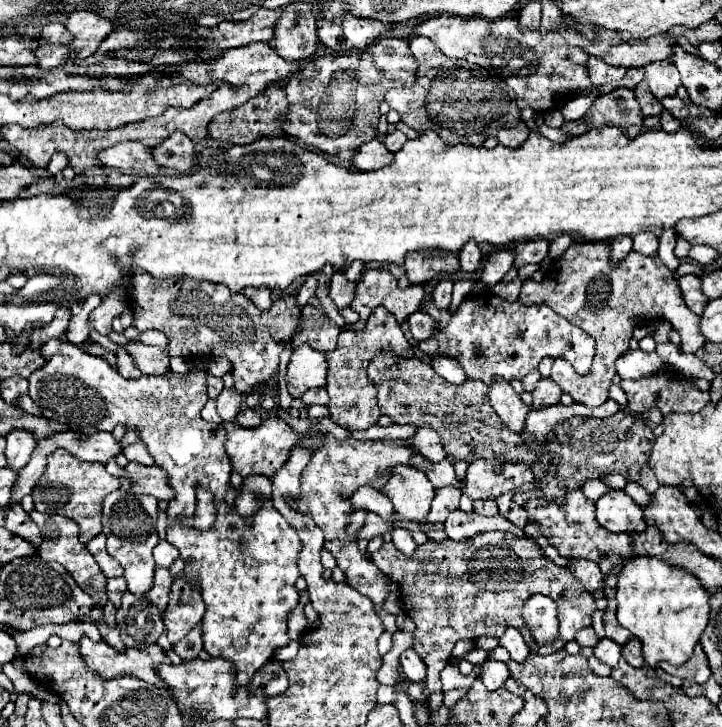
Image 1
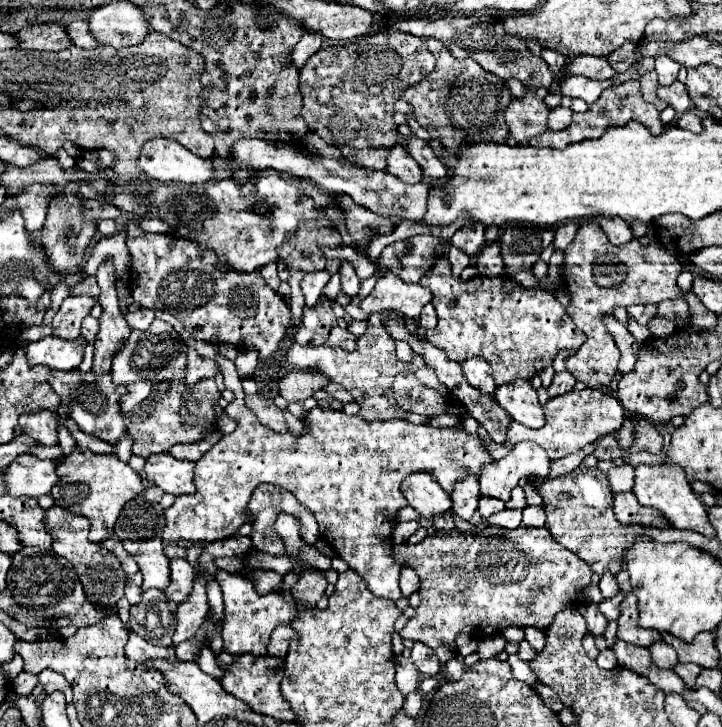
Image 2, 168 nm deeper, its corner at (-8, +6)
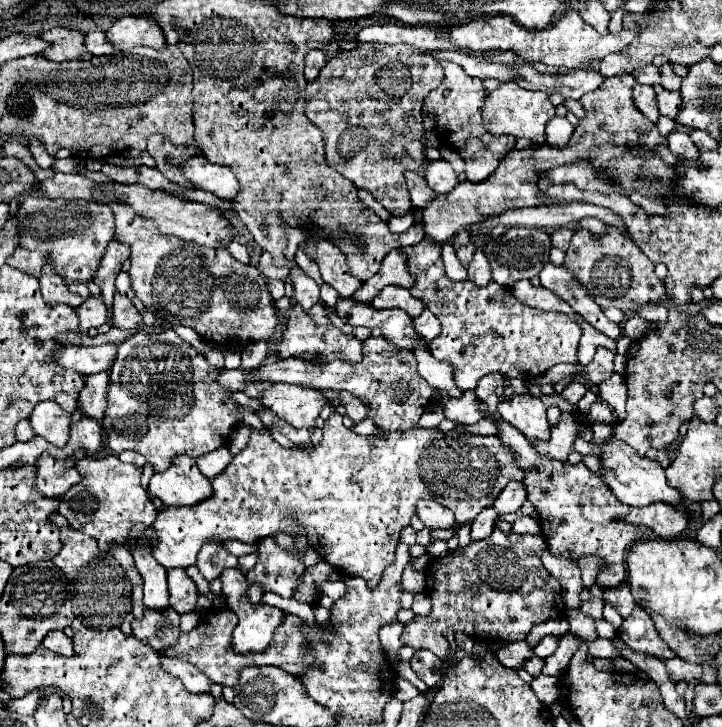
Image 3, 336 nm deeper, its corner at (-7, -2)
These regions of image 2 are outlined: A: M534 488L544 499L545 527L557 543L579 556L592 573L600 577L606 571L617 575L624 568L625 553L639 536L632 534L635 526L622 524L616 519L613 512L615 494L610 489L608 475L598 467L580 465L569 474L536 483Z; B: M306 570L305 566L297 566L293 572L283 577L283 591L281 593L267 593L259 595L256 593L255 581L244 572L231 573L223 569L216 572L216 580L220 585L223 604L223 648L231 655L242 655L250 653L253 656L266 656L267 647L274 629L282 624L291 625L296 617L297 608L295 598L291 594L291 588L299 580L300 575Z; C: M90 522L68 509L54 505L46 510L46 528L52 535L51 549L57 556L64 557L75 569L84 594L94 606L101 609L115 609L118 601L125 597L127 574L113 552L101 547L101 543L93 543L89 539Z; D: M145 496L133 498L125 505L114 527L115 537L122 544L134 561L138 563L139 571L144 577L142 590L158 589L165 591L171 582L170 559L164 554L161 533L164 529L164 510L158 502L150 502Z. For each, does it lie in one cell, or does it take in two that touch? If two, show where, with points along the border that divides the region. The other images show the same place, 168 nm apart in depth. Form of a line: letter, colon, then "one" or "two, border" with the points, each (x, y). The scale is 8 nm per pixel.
A: one
B: one
C: one
D: one

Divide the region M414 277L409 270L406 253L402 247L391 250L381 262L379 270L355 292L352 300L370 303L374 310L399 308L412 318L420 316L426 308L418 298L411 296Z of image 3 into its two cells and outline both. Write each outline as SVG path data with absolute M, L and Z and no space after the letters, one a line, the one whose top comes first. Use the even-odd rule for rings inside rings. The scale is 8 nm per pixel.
M402 247L391 250L383 258L379 270L372 278L362 282L352 300L358 303L371 303L371 300L389 285L408 289L414 285L414 277L409 270L407 256Z
M392 285L383 288L383 290L371 300L370 306L374 308L374 310L399 308L407 312L412 318L420 316L421 312L426 308L421 300L411 296L410 289Z

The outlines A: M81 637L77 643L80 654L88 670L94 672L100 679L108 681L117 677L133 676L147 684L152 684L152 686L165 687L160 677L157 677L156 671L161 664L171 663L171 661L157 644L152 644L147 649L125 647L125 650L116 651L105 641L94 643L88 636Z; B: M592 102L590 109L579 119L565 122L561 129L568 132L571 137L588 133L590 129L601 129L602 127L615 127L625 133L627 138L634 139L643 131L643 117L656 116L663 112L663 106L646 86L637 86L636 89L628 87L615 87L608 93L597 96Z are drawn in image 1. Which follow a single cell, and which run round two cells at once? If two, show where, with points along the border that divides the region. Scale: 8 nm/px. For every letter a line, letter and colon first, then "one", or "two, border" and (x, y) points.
A: one
B: two, border (633, 89), (633, 96), (643, 116)

